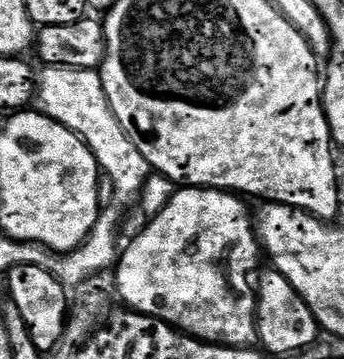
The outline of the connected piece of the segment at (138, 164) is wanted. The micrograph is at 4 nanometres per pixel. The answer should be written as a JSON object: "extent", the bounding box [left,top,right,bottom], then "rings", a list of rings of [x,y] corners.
{"extent":[36,67,152,203],"rings":[[[46,67],[36,83],[36,107],[48,118],[76,133],[88,145],[96,157],[99,168],[110,178],[114,195],[122,203],[130,203],[139,198],[144,181],[152,174],[150,162],[132,145],[128,133],[116,121],[112,105],[104,93],[102,76],[97,70],[72,69],[71,67]]]}

